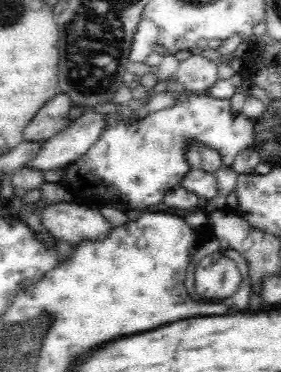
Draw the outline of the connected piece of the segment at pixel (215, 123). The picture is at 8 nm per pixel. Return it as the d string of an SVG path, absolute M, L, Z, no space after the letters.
M180 82L171 84L167 94L178 100L175 107L165 109L134 120L132 126L125 126L123 120L129 120L117 114L107 115L109 127L103 131L99 141L92 145L85 155L76 159L73 164L64 169L64 179L61 180L77 200L94 207L110 203L123 212L132 209L142 209L148 205L160 203L163 192L170 187L179 185L190 171L184 158L184 145L189 140L197 140L203 145L215 150L223 161L224 166L232 166L235 157L245 149L256 151L260 148L260 141L255 132L256 120L248 118L242 111L233 113L231 99L219 100L208 96L196 97L185 91Z

